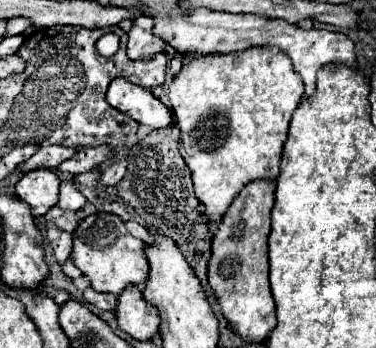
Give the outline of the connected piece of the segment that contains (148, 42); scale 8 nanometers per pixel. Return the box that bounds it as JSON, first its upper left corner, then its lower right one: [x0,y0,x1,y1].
[128,16,166,60]

